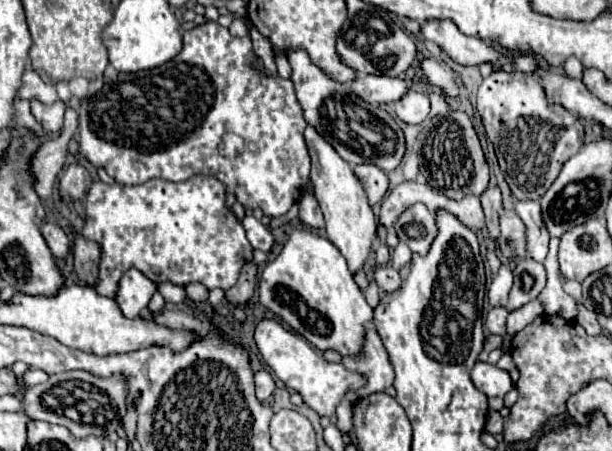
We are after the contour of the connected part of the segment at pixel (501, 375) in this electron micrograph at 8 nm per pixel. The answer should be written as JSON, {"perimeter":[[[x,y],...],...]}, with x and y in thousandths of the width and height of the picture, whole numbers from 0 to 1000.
{"perimeter":[[[779,805],[770,823],[770,845],[796,880],[825,880],[838,858],[832,827],[799,805]]]}

